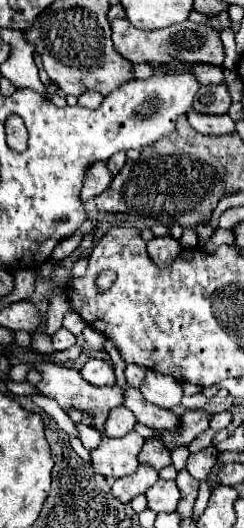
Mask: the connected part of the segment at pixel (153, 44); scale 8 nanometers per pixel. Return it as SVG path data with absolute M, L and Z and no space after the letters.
M115 18L111 22L111 40L113 40L113 46L115 50L125 58L129 60L131 64L143 64L143 62L171 62L171 60L181 60L181 62L217 62L217 64L223 64L223 44L221 44L221 38L219 38L219 32L217 36L213 34L213 30L207 26L207 24L193 24L191 20L187 22L181 22L181 24L173 24L173 26L167 26L167 28L159 28L159 30L139 30L139 28L133 28L127 18Z

